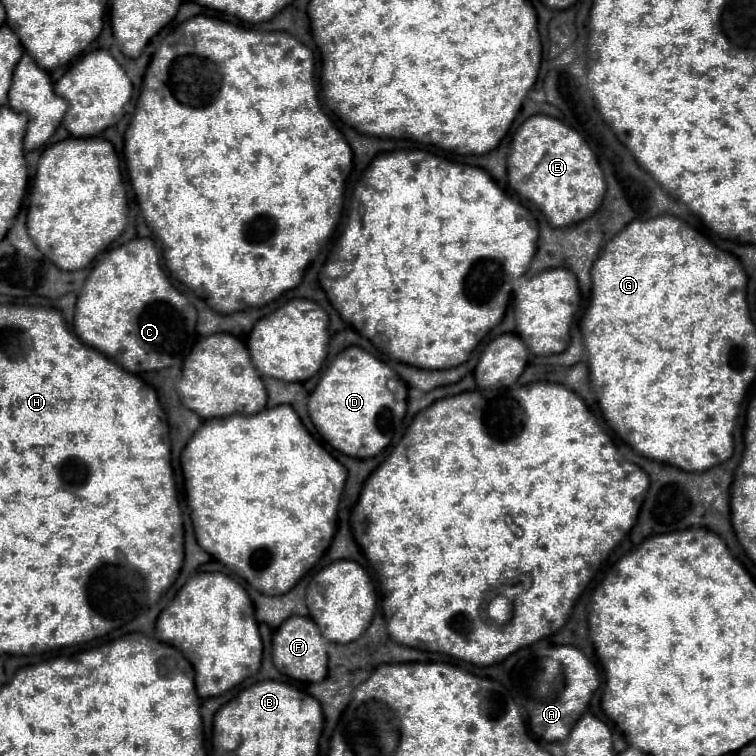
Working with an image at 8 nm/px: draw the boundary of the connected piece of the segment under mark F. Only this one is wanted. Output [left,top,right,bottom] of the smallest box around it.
[273,616,327,682]

